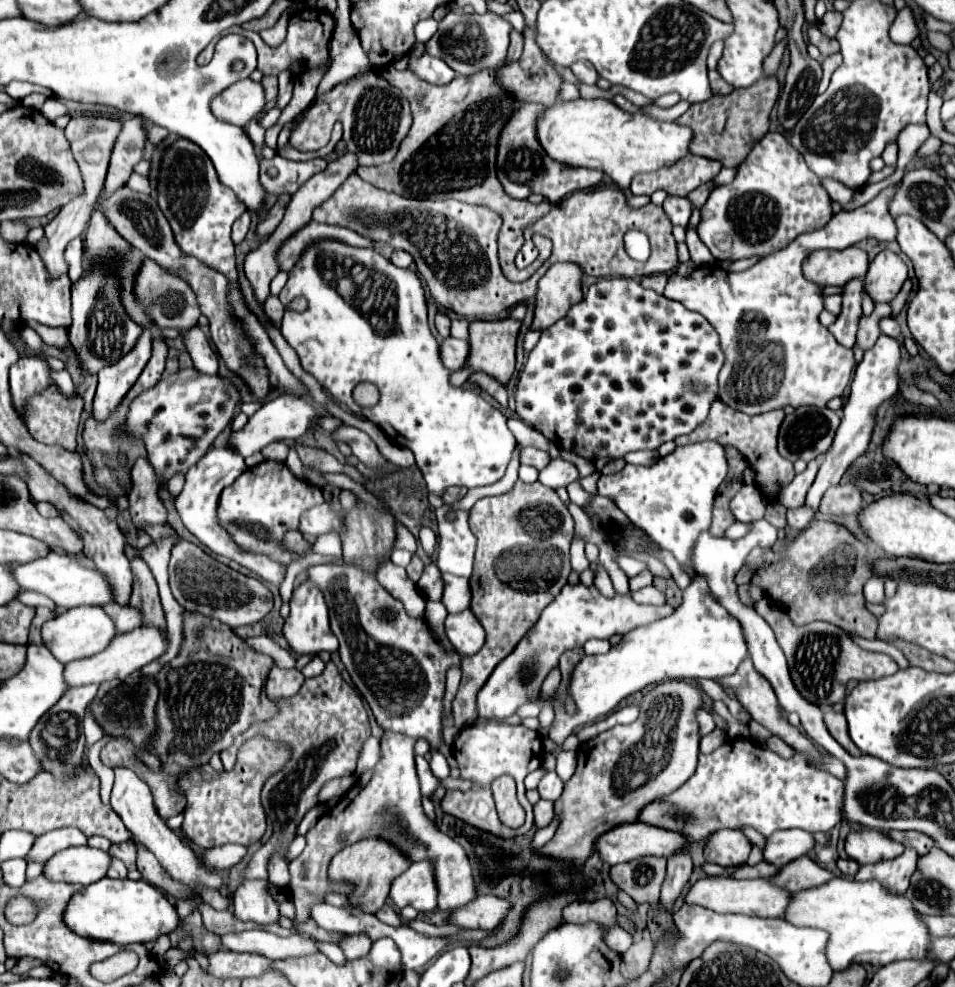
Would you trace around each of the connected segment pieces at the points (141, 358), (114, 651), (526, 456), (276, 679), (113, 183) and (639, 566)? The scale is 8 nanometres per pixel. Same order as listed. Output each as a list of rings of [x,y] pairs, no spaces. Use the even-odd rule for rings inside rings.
[[[143,331],[143,337],[139,337],[135,349],[127,353],[123,361],[117,361],[115,365],[103,367],[99,371],[99,385],[93,399],[93,417],[105,419],[117,409],[119,401],[125,397],[125,393],[131,389],[147,365],[151,355],[151,341],[153,335],[149,331]]]
[[[137,627],[131,633],[121,633],[115,635],[111,645],[107,645],[107,649],[103,649],[101,653],[89,657],[89,659],[79,659],[75,663],[67,663],[65,665],[65,683],[69,687],[81,687],[81,685],[89,685],[89,683],[97,683],[101,685],[103,681],[111,681],[111,679],[125,679],[127,675],[139,671],[141,667],[145,667],[147,663],[155,661],[163,651],[167,649],[167,633],[159,631],[155,627]]]
[[[525,447],[523,453],[521,453],[521,463],[531,465],[537,471],[541,471],[551,463],[551,457],[547,455],[547,451],[541,451],[541,449],[535,449],[535,447]]]
[[[273,667],[269,673],[269,679],[265,683],[265,693],[267,693],[267,697],[273,697],[273,699],[293,697],[301,689],[303,681],[305,681],[305,677],[297,669],[285,671],[285,669]]]
[[[133,117],[123,123],[123,129],[111,151],[111,163],[103,195],[113,193],[117,187],[123,187],[127,183],[129,175],[133,173],[133,165],[141,161],[141,149],[145,145],[145,139],[147,137],[141,117]]]
[[[617,557],[617,563],[621,565],[621,569],[629,575],[629,577],[633,577],[633,575],[637,575],[637,573],[641,573],[641,571],[645,571],[647,569],[647,565],[643,563],[643,561],[637,561],[637,559],[633,559],[633,557]]]

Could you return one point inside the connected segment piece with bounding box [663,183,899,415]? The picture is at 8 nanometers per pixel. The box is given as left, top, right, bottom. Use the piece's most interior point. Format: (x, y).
(771, 304)

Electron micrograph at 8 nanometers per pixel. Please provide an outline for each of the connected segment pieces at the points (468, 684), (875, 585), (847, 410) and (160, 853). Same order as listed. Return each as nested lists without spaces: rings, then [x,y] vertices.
[[[517,481],[515,487],[499,497],[485,497],[475,503],[475,507],[469,511],[469,529],[477,537],[477,551],[475,551],[475,563],[473,563],[473,575],[469,579],[471,583],[471,611],[481,621],[487,639],[479,653],[471,657],[461,659],[461,685],[457,691],[457,697],[453,701],[453,719],[455,727],[471,727],[477,719],[475,713],[475,699],[479,689],[485,685],[489,675],[493,673],[495,665],[503,661],[521,641],[521,637],[527,635],[527,631],[537,623],[541,611],[559,595],[563,585],[567,583],[567,577],[571,573],[569,565],[569,545],[573,539],[573,517],[567,509],[567,505],[557,497],[557,493],[551,487],[537,483],[523,483]]]
[[[871,577],[865,583],[865,601],[881,605],[883,599],[885,599],[885,595],[883,595],[883,579],[881,577]]]
[[[881,335],[877,339],[877,343],[869,351],[865,351],[863,361],[857,365],[855,377],[851,381],[851,395],[849,395],[849,401],[843,407],[843,419],[841,419],[841,425],[837,429],[835,441],[833,441],[831,449],[825,453],[825,459],[819,467],[819,473],[817,473],[809,493],[807,493],[807,499],[805,499],[805,507],[809,507],[815,515],[819,513],[819,503],[821,503],[823,493],[833,485],[839,485],[847,467],[859,455],[863,455],[863,451],[867,451],[877,407],[881,403],[889,401],[891,397],[895,397],[897,391],[899,391],[899,387],[897,387],[897,365],[899,365],[899,361],[901,361],[899,343],[891,337],[887,337],[887,335]]]
[[[115,767],[113,771],[115,771],[115,785],[113,785],[113,791],[111,791],[111,807],[123,819],[125,827],[133,833],[133,843],[145,845],[159,859],[159,863],[169,871],[169,875],[173,879],[189,885],[191,889],[195,889],[197,883],[209,885],[213,889],[221,889],[221,885],[223,885],[221,877],[215,871],[203,869],[197,861],[197,855],[191,851],[191,847],[185,845],[181,841],[181,837],[175,831],[171,831],[165,825],[165,821],[159,817],[149,787],[131,769]]]

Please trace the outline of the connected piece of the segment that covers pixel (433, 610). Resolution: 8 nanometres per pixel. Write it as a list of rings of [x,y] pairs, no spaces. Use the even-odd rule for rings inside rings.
[[[427,601],[425,619],[427,619],[427,623],[429,623],[433,635],[435,635],[435,637],[445,645],[445,647],[453,649],[453,645],[447,641],[445,631],[443,631],[443,621],[445,621],[445,617],[447,617],[447,611],[445,611],[445,607],[443,607],[441,601]]]

